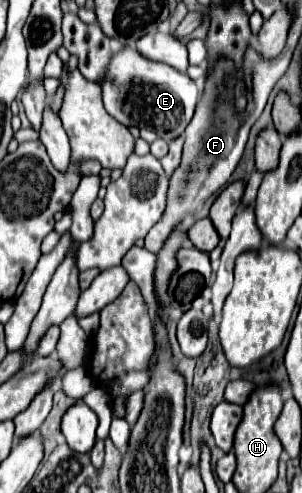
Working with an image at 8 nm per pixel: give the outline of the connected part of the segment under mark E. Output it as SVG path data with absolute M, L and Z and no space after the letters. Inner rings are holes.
M132 46L120 48L114 58L110 58L106 82L100 82L100 86L104 108L114 120L122 122L126 128L136 126L140 130L154 130L164 140L174 140L184 132L200 96L198 86L186 74L166 66L164 62L142 58L142 54Z

